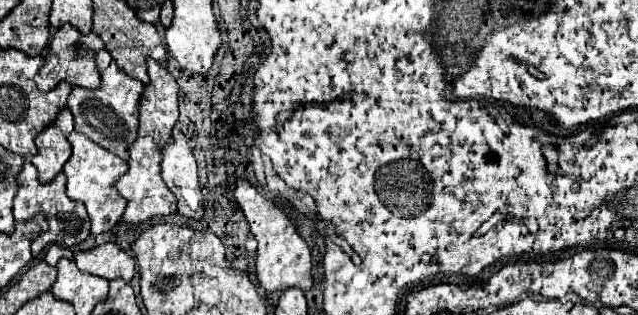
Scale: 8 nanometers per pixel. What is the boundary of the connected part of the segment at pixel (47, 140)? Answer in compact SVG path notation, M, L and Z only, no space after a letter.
M69 109L59 111L57 119L45 127L37 139L37 155L31 159L31 163L39 171L41 183L49 183L65 165L65 161L71 155L71 145L67 143L67 135L73 131L73 117Z

